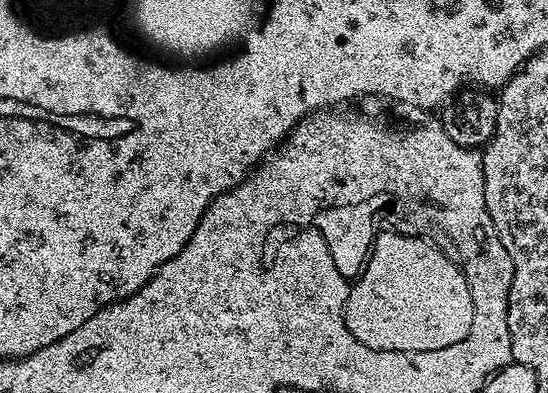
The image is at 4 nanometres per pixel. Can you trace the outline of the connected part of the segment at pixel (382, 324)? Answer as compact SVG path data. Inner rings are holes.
M386 235L378 241L378 253L372 255L372 265L370 273L368 271L354 271L354 273L342 273L338 267L333 267L344 282L345 296L341 302L341 323L344 325L344 331L348 332L349 338L353 339L356 347L364 347L365 351L372 351L373 354L413 354L415 352L434 352L438 349L449 348L450 345L457 344L469 335L470 327L473 324L473 297L470 295L469 286L463 271L459 264L453 259L449 259L432 244L422 240L418 235Z

